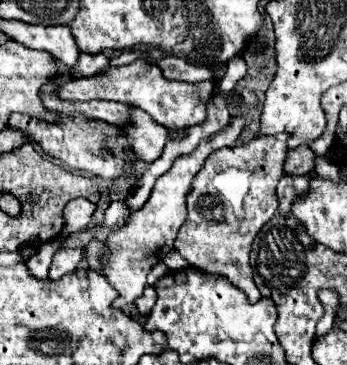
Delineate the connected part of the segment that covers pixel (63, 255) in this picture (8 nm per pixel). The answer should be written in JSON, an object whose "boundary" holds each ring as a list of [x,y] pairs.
{"boundary":[[[60,249],[60,251],[56,251],[52,267],[49,270],[49,279],[56,281],[62,275],[72,273],[80,259],[82,259],[82,249]]]}

